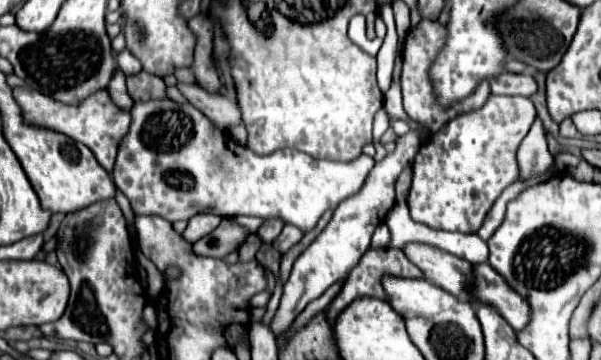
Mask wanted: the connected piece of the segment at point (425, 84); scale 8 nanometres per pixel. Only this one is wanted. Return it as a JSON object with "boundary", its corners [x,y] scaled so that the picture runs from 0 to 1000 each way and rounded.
{"boundary":[[[700,53],[697,75],[694,81],[684,81],[677,92],[677,108],[674,108],[674,125],[671,125],[671,203],[667,203],[667,253],[671,253],[671,297],[674,297],[674,314],[707,347],[717,369],[727,369],[734,353],[740,353],[750,331],[757,331],[760,319],[767,314],[780,314],[787,303],[800,303],[814,269],[814,231],[810,225],[800,225],[797,242],[777,264],[777,275],[767,275],[767,281],[754,281],[747,297],[734,297],[727,269],[724,269],[724,253],[720,253],[720,231],[714,219],[714,192],[717,181],[724,175],[730,142],[740,131],[740,114],[744,114],[744,81],[730,64],[730,58],[710,58],[710,53]]]}

